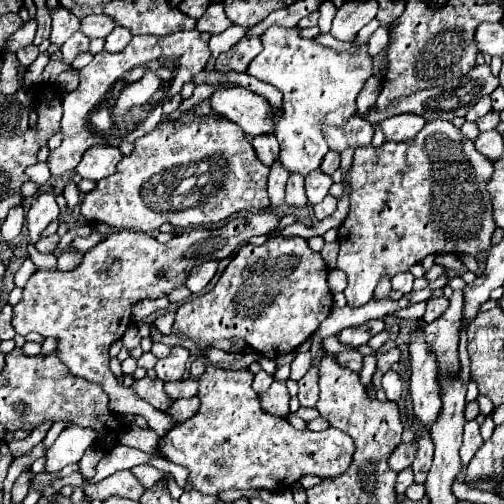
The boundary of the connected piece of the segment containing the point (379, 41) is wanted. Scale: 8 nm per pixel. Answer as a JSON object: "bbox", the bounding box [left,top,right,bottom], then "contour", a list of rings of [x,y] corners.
{"bbox":[369,26,389,57],"contour":[[[380,26],[375,33],[371,35],[371,39],[369,39],[369,51],[371,51],[373,57],[388,45],[388,29],[389,26]]]}

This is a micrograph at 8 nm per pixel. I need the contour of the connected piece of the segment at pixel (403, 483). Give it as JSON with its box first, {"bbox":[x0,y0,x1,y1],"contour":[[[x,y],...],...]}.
{"bbox":[395,469,413,495],"contour":[[[403,469],[401,473],[397,473],[397,483],[395,483],[395,493],[397,495],[403,495],[405,489],[413,483],[413,473],[411,469]]]}

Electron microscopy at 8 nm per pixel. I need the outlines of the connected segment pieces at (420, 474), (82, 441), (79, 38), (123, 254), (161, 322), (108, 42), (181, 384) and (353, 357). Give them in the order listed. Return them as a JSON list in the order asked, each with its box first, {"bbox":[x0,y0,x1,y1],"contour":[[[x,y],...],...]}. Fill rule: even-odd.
[{"bbox":[411,433,433,483],"contour":[[[425,433],[425,437],[419,439],[419,451],[417,451],[417,457],[411,465],[411,469],[415,473],[415,483],[425,483],[431,461],[433,461],[433,445],[429,439],[429,433]]]},{"bbox":[46,425,97,473],"contour":[[[79,425],[65,427],[61,431],[61,435],[57,437],[57,441],[46,451],[46,471],[57,473],[65,465],[79,461],[83,457],[85,449],[93,447],[95,441],[97,441],[95,431],[89,427],[79,427]]]},{"bbox":[61,31,89,63],"contour":[[[77,31],[77,33],[73,33],[67,41],[65,41],[65,45],[61,47],[61,53],[63,53],[63,61],[65,63],[69,63],[71,59],[75,59],[79,53],[83,53],[83,51],[89,51],[89,39],[81,33],[81,31]]]},{"bbox":[11,209,281,437],"contour":[[[273,209],[257,213],[241,213],[227,221],[219,229],[189,229],[175,235],[167,243],[159,243],[147,233],[119,231],[111,233],[105,241],[95,245],[85,253],[83,263],[73,271],[59,269],[39,269],[31,275],[23,289],[21,301],[13,307],[11,325],[19,335],[31,331],[43,337],[57,337],[59,357],[69,367],[69,371],[87,381],[99,383],[109,395],[109,409],[115,415],[141,415],[147,419],[149,427],[163,437],[177,423],[169,413],[153,409],[143,401],[135,389],[117,383],[109,369],[109,347],[113,341],[121,339],[131,321],[131,307],[145,297],[165,297],[171,289],[185,285],[187,273],[197,263],[215,259],[227,259],[245,245],[255,235],[269,235],[277,229],[281,217]]]},{"bbox":[155,311,175,335],"contour":[[[165,311],[165,313],[161,313],[157,319],[155,319],[155,329],[157,329],[157,333],[161,333],[161,335],[169,335],[171,333],[171,327],[173,327],[173,321],[175,321],[175,313],[173,311]]]},{"bbox":[105,27,131,53],"contour":[[[115,27],[115,29],[111,31],[111,35],[105,39],[105,49],[111,51],[111,53],[123,51],[123,49],[127,47],[129,39],[131,39],[129,29],[125,29],[125,27]]]},{"bbox":[165,379,199,399],"contour":[[[187,379],[187,381],[173,381],[173,383],[165,383],[165,391],[171,399],[181,399],[181,397],[195,397],[199,391],[199,383],[197,379]]]},{"bbox":[335,351,363,371],"contour":[[[343,351],[343,353],[337,353],[335,359],[341,367],[347,367],[351,371],[359,371],[363,365],[363,355],[359,351]]]}]

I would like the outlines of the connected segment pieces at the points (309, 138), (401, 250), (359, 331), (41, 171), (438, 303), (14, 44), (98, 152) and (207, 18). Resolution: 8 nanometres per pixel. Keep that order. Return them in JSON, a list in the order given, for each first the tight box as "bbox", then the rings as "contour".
[{"bbox":[247,25,373,175],"contour":[[[271,25],[267,31],[263,31],[261,43],[263,43],[263,51],[251,61],[247,73],[259,81],[265,81],[265,83],[277,87],[283,93],[283,113],[275,125],[275,137],[281,147],[279,161],[291,173],[295,171],[295,173],[307,175],[307,173],[319,169],[323,155],[329,151],[327,141],[323,139],[321,127],[323,125],[345,125],[347,119],[351,115],[355,115],[355,111],[357,111],[355,99],[357,99],[359,91],[363,89],[363,83],[373,75],[373,59],[367,53],[367,45],[357,45],[355,41],[351,41],[351,49],[339,53],[331,47],[315,43],[313,39],[303,39],[299,35],[297,27],[287,29],[287,27]]]},{"bbox":[339,121,495,305],"contour":[[[429,121],[413,141],[393,143],[385,141],[381,147],[361,147],[353,155],[349,169],[349,215],[339,227],[339,259],[341,269],[349,285],[345,289],[347,305],[365,305],[377,287],[377,281],[387,275],[407,271],[413,263],[421,263],[427,255],[439,253],[469,253],[477,255],[491,247],[491,235],[495,221],[491,213],[491,195],[487,193],[487,181],[491,177],[493,163],[481,155],[473,141],[467,139],[451,121]]]},{"bbox":[339,319,385,347],"contour":[[[381,319],[377,321],[367,321],[359,327],[347,327],[339,333],[339,341],[345,343],[345,345],[351,345],[351,347],[359,347],[359,345],[365,345],[373,335],[381,333],[385,329],[385,323]]]},{"bbox":[25,163,51,185],"contour":[[[37,163],[37,165],[31,165],[31,167],[27,167],[27,171],[25,171],[27,175],[29,175],[29,179],[31,181],[35,181],[37,185],[45,185],[45,181],[51,177],[49,175],[49,167],[47,167],[47,163]]]},{"bbox":[423,297,449,323],"contour":[[[429,297],[427,299],[427,309],[425,309],[425,315],[423,315],[423,321],[425,323],[431,323],[435,321],[437,317],[443,315],[443,311],[447,309],[449,301],[445,297]]]},{"bbox":[3,19,37,53],"contour":[[[31,19],[31,21],[25,23],[21,29],[17,29],[17,31],[7,39],[3,53],[15,53],[17,49],[31,45],[31,43],[33,43],[33,37],[35,37],[35,27],[37,27],[37,23]]]},{"bbox":[77,145,121,181],"contour":[[[95,145],[89,147],[81,159],[81,163],[77,165],[77,173],[83,179],[91,179],[91,181],[101,181],[109,175],[113,175],[117,169],[117,163],[121,161],[121,151],[119,147],[113,145]]]},{"bbox":[197,3,233,33],"contour":[[[211,3],[209,9],[201,19],[197,19],[197,29],[207,33],[221,33],[223,29],[231,27],[233,23],[227,21],[227,15],[223,11],[223,3]]]}]

